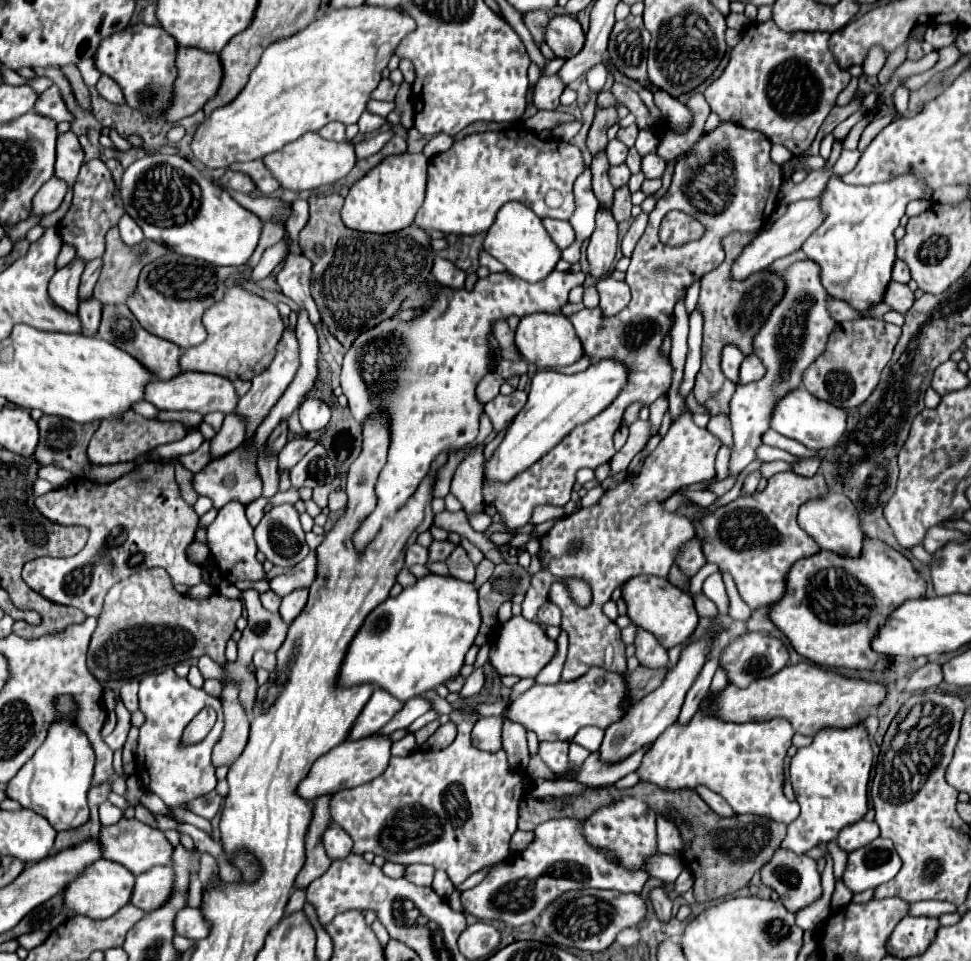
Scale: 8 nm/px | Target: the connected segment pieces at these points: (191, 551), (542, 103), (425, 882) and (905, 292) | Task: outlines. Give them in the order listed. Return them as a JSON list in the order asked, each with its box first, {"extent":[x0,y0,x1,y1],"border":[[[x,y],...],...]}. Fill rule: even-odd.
[{"extent":[186,542,208,562],"border":[[[192,542],[188,546],[188,552],[186,554],[188,554],[188,558],[192,562],[204,562],[204,558],[208,556],[208,548],[204,544],[200,544],[200,542]]]},{"extent":[534,76,564,110],"border":[[[558,76],[540,78],[534,92],[534,106],[538,110],[556,110],[560,106],[560,94],[564,90],[564,84],[558,80]]]},{"extent":[404,864,436,886],"border":[[[410,864],[410,866],[406,866],[404,878],[408,878],[410,882],[414,882],[418,886],[432,886],[434,872],[436,872],[436,868],[428,866],[428,864]]]},{"extent":[884,280,914,314],"border":[[[892,280],[892,284],[888,284],[888,292],[884,292],[884,302],[892,310],[898,310],[898,312],[904,314],[914,304],[914,292],[906,284]]]}]

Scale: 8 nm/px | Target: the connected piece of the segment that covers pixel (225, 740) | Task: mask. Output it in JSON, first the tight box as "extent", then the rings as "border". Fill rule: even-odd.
{"extent":[212,686,250,766],"border":[[[226,686],[222,696],[222,710],[224,710],[224,732],[214,746],[212,762],[214,766],[230,766],[246,748],[248,732],[250,732],[250,718],[238,702],[238,690],[234,686]]]}

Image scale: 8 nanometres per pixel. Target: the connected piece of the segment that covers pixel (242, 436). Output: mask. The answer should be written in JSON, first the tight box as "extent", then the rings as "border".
{"extent":[212,414,246,458],"border":[[[228,414],[220,432],[212,438],[212,458],[220,458],[230,450],[238,448],[246,440],[246,424],[244,418],[236,414]]]}

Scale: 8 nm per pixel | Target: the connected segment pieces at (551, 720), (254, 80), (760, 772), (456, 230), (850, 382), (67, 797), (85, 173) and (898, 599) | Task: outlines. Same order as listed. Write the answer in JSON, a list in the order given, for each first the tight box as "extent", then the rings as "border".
[{"extent":[506,668,636,742],"border":[[[590,668],[584,676],[572,682],[558,682],[552,686],[534,684],[530,690],[512,700],[506,716],[526,730],[534,730],[538,740],[566,740],[570,742],[584,726],[598,726],[606,730],[616,720],[628,714],[628,708],[636,700],[630,698],[628,676],[616,676],[616,672],[604,672],[604,668]]]},{"extent":[190,6,416,170],"border":[[[358,6],[344,10],[330,10],[322,18],[314,20],[304,30],[290,38],[276,40],[268,46],[260,58],[258,68],[250,74],[244,90],[226,106],[216,108],[204,122],[196,128],[190,148],[192,154],[210,170],[228,168],[234,162],[248,162],[264,158],[286,144],[294,142],[306,132],[320,130],[324,124],[338,120],[344,124],[356,124],[362,116],[372,90],[380,82],[380,72],[392,58],[398,42],[416,28],[410,16],[398,10],[378,8],[378,6]]]},{"extent":[636,712,800,824],"border":[[[696,712],[696,716],[692,718],[688,726],[672,724],[658,736],[652,748],[648,748],[648,752],[644,754],[644,760],[640,762],[640,768],[636,770],[636,774],[640,776],[642,782],[656,784],[658,788],[692,788],[694,790],[698,786],[708,786],[710,790],[724,796],[726,802],[734,808],[734,812],[766,816],[768,820],[790,824],[800,814],[798,802],[786,800],[782,792],[782,764],[784,764],[788,748],[792,746],[792,736],[794,736],[792,726],[788,724],[788,720],[782,720],[782,718],[734,724],[734,722],[718,722],[704,716],[702,712]]]},{"extent":[414,128,584,234],"border":[[[524,128],[468,134],[462,140],[454,142],[450,150],[430,160],[426,200],[418,210],[414,222],[424,230],[440,230],[446,234],[480,234],[492,226],[498,208],[510,200],[526,204],[530,210],[536,212],[538,218],[568,220],[568,216],[572,216],[572,208],[576,208],[572,184],[580,176],[580,170],[584,170],[582,152],[570,142],[562,142],[556,138],[540,140],[538,134]]]},{"extent":[802,318,900,408],"border":[[[880,318],[842,322],[830,334],[824,354],[804,372],[802,386],[812,396],[826,400],[838,408],[854,408],[862,404],[880,382],[880,372],[892,358],[892,350],[898,338],[900,338],[900,326],[888,324]]]},{"extent":[6,696,96,830],"border":[[[60,696],[54,700],[54,708],[56,720],[50,724],[44,744],[8,782],[6,792],[8,798],[18,800],[24,808],[42,814],[56,830],[70,830],[84,824],[84,820],[90,816],[86,794],[92,786],[96,754],[92,752],[88,736],[76,728],[76,702],[72,702],[70,696]]]},{"extent":[58,160,124,262],"border":[[[90,160],[80,168],[78,180],[74,184],[72,206],[58,224],[58,232],[66,244],[72,244],[76,248],[76,256],[88,262],[104,254],[106,232],[118,224],[122,214],[124,214],[124,204],[120,204],[120,194],[114,184],[112,172],[102,160]]]},{"extent":[770,540,926,672],"border":[[[868,540],[860,558],[844,558],[836,556],[834,552],[820,550],[806,560],[798,560],[788,574],[788,592],[772,606],[770,618],[788,636],[798,654],[820,666],[884,672],[890,668],[892,658],[872,650],[872,636],[880,632],[880,624],[884,624],[884,620],[888,620],[888,616],[892,616],[892,612],[904,604],[904,600],[922,598],[924,594],[926,580],[904,554],[896,552],[880,540]]]}]

